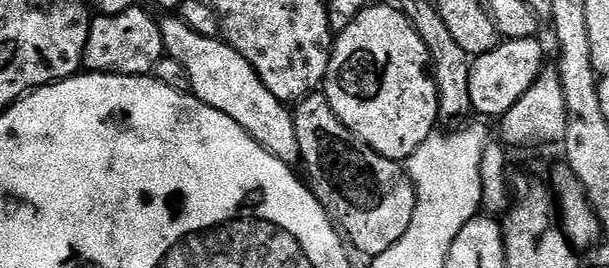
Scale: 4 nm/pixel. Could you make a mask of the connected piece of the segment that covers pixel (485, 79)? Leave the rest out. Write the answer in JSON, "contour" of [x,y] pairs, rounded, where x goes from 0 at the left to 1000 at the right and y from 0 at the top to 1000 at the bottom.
{"contour":[[[880,138],[864,146],[823,149],[798,205],[780,216],[772,239],[772,384],[777,410],[795,437],[826,440],[829,422],[870,340],[875,310],[885,295],[897,254],[893,183],[885,168]]]}

